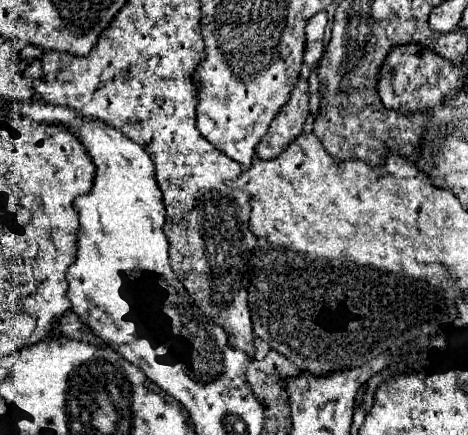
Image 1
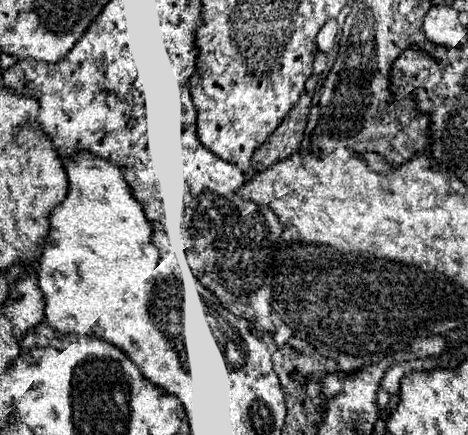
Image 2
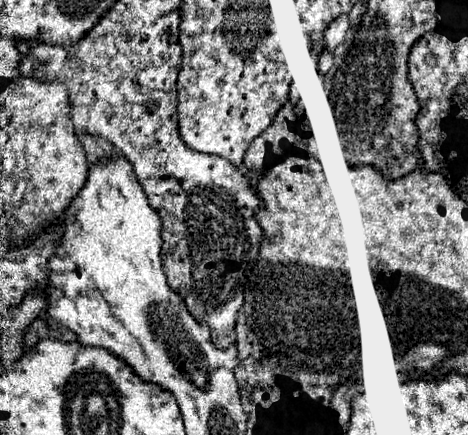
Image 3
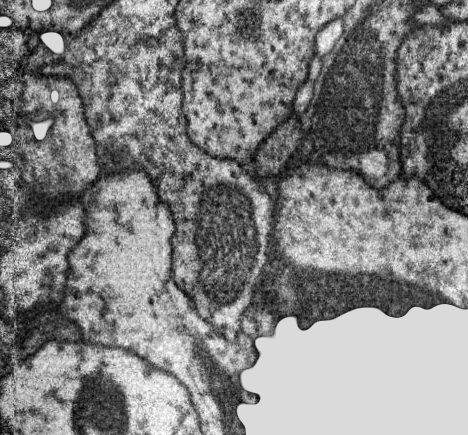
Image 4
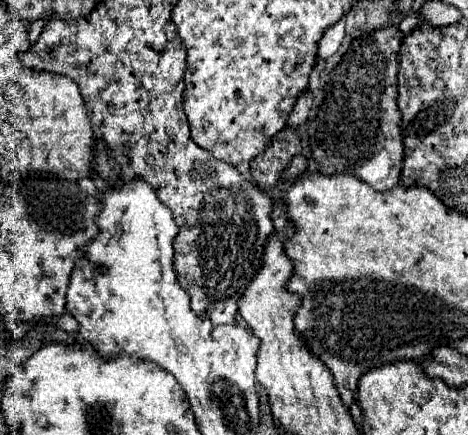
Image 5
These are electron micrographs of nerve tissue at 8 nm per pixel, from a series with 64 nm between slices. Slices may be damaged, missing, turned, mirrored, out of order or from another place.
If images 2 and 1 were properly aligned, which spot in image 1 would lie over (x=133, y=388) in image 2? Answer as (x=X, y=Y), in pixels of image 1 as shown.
(x=136, y=394)

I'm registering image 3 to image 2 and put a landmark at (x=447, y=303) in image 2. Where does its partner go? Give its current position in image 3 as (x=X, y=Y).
(x=437, y=312)

